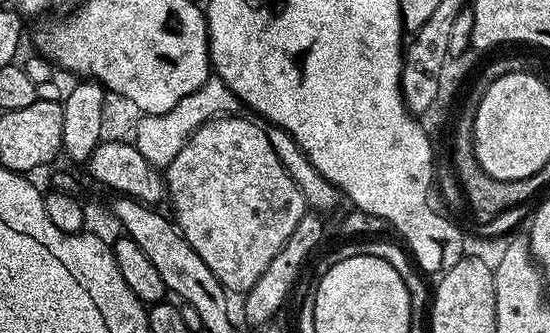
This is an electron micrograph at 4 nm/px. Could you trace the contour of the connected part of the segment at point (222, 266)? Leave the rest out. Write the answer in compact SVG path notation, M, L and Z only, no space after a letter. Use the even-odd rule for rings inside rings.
M236 117L211 118L199 126L188 137L182 152L170 160L163 175L167 201L172 201L171 213L190 248L202 256L206 268L218 276L225 290L247 292L254 288L262 272L289 240L290 234L306 213L306 203L294 180L290 180L286 168L282 168L282 160L278 160L268 139L268 130L251 117Z

